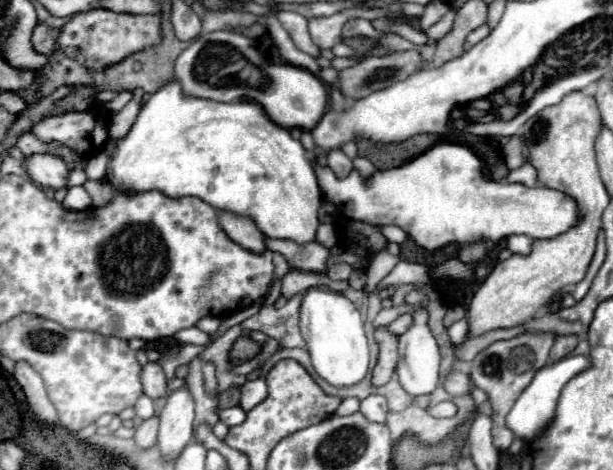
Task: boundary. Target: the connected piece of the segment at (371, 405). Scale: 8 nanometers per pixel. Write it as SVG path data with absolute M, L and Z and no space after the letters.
M369 395L367 399L361 401L361 413L367 417L371 423L385 423L387 417L387 401L381 395Z

